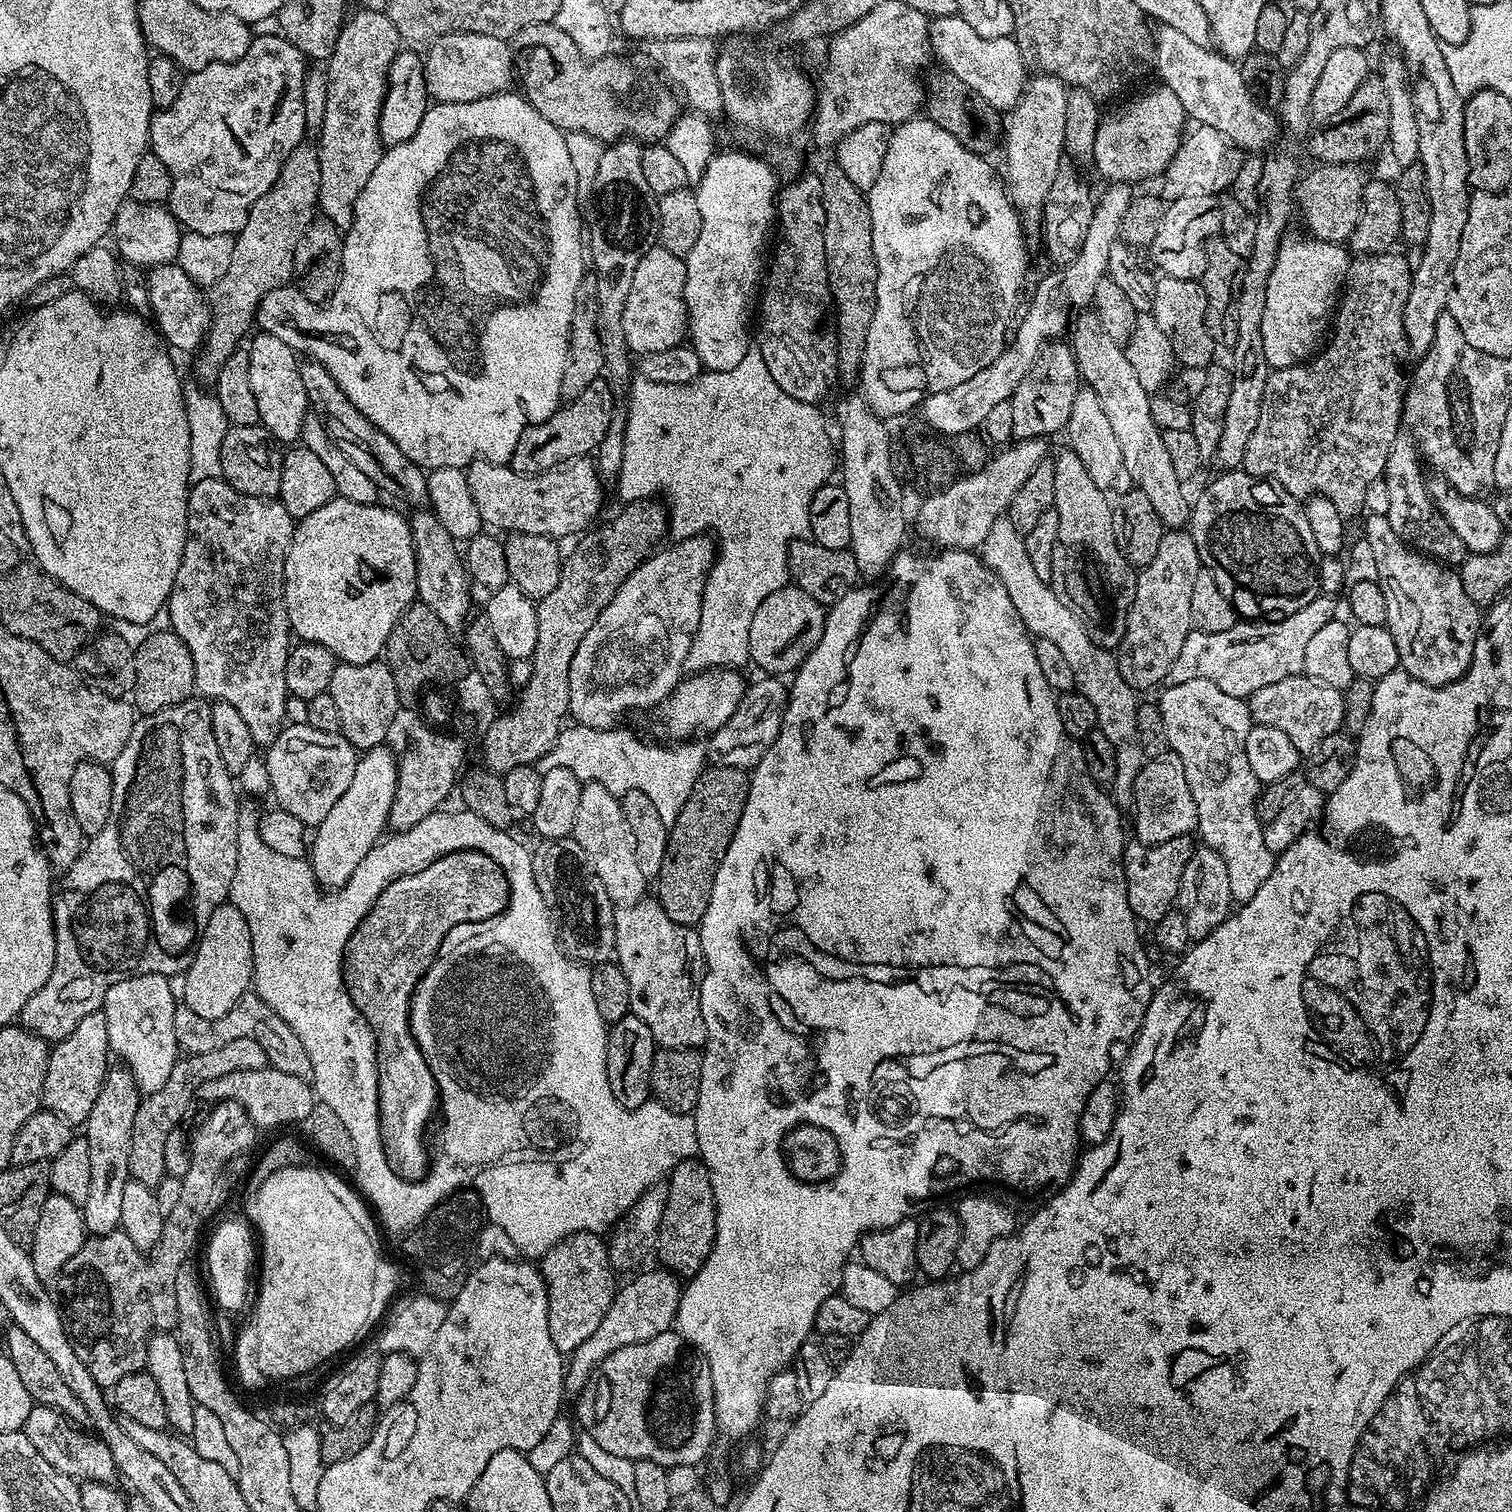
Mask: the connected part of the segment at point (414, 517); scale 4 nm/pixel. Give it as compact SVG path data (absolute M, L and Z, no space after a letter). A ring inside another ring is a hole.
M431 510L413 512L416 513L411 513L410 523L416 551L416 595L419 603L434 610L442 626L446 626L449 632L463 633L465 625L470 620L468 611L472 608L473 589L470 587L470 577L462 563L461 549L457 541L453 540L450 534L446 534L446 526L438 522L435 512Z

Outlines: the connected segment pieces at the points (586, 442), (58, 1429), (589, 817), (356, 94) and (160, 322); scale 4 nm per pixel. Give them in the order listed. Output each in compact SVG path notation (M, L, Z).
M601 378L590 382L578 398L561 403L556 413L546 422L532 424L518 438L518 446L514 446L514 454L510 467L515 472L535 474L549 472L551 468L559 468L565 462L571 462L595 453L596 447L606 438L606 430L610 430L613 412L617 411L616 396L613 385Z
M36 1404L30 1410L30 1418L26 1418L23 1432L30 1442L34 1442L34 1448L50 1466L59 1468L70 1477L79 1478L81 1481L102 1482L112 1484L117 1479L114 1454L106 1446L106 1442L94 1434L87 1436L84 1432L75 1432L73 1425L58 1410L54 1410L45 1404Z
M583 783L572 833L572 839L582 847L584 856L594 866L594 872L602 879L602 886L615 905L624 907L645 897L648 881L642 878L642 870L635 861L632 835L622 815L619 797L610 794L601 783Z
M360 10L357 16L349 15L338 34L338 42L332 51L332 57L326 61L328 85L326 86L326 112L318 137L318 166L322 170L320 183L319 211L333 226L347 230L356 213L358 194L362 194L362 186L371 184L374 170L379 168L382 159L382 141L380 138L380 111L384 105L384 96L388 92L388 71L394 62L396 53L402 45L398 30L394 30L394 22L390 22L387 11Z
M175 262L159 264L157 268L147 269L146 279L152 307L151 319L165 345L177 353L178 351L189 352L189 354L199 352L204 337L208 335L210 319L208 301L200 285L195 284L190 274L186 274L186 270L182 270Z

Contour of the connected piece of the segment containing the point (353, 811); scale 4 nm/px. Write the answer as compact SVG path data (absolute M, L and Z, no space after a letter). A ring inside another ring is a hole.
M388 746L367 749L356 761L354 778L351 780L349 788L346 789L346 794L342 794L342 798L338 798L338 802L334 802L330 814L326 814L326 818L322 818L322 822L315 825L316 837L313 840L311 837L310 840L310 863L316 880L319 881L323 889L340 888L352 877L354 870L358 870L358 862L362 862L362 858L366 858L366 854L370 854L370 850L379 844L385 835L388 828L388 815L392 809L396 793L397 767L397 757L395 755L392 757L392 752Z

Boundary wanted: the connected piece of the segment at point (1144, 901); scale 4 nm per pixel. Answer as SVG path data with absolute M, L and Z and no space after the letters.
M1191 835L1170 838L1170 842L1161 844L1141 844L1132 842L1124 850L1124 881L1126 882L1126 898L1130 902L1130 910L1137 921L1154 926L1164 915L1173 911L1178 898L1178 882L1182 882L1182 870L1186 870L1186 862L1190 862L1190 854L1194 847Z

